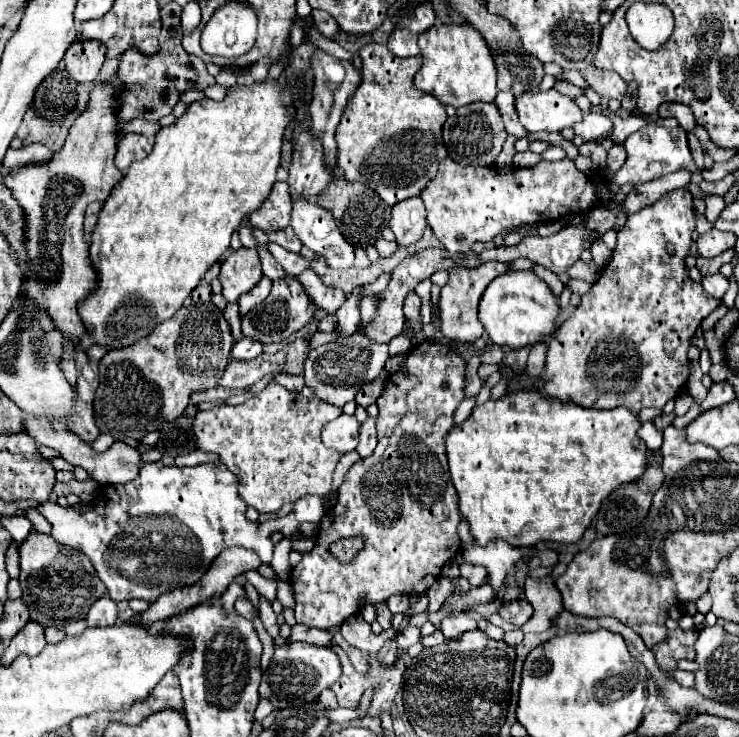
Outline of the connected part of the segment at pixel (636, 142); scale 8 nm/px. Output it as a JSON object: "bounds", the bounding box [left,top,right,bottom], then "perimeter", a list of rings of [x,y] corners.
{"bounds":[614,118,696,184],"perimeter":[[[660,118],[648,128],[634,132],[624,142],[624,148],[628,152],[628,158],[624,166],[614,174],[616,184],[642,184],[642,182],[650,182],[654,178],[660,178],[676,170],[696,172],[696,164],[692,162],[692,154],[688,150],[686,132],[680,128],[680,124],[674,118]]]}

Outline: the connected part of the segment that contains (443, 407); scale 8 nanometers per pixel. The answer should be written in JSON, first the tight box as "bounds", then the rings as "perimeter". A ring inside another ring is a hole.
{"bounds":[290,340,466,628],"perimeter":[[[426,340],[426,342],[422,342],[422,344],[418,344],[418,346],[414,346],[414,348],[410,350],[410,356],[408,356],[408,360],[406,360],[406,368],[408,368],[406,374],[396,372],[396,374],[392,374],[392,376],[388,378],[388,382],[386,382],[382,394],[380,394],[378,400],[376,400],[376,404],[378,404],[378,408],[380,408],[380,414],[378,414],[378,446],[376,446],[374,454],[368,456],[368,458],[358,460],[358,462],[348,470],[348,474],[346,474],[342,486],[338,488],[338,500],[336,500],[334,510],[330,510],[330,512],[322,518],[322,522],[320,522],[320,532],[318,532],[318,538],[316,538],[314,548],[304,554],[304,558],[302,558],[302,562],[300,562],[298,566],[292,568],[290,586],[292,586],[294,596],[296,596],[296,608],[294,608],[296,620],[298,620],[300,624],[310,626],[310,628],[340,626],[348,616],[358,614],[364,604],[386,602],[386,600],[388,600],[390,596],[394,596],[394,594],[424,594],[424,592],[434,584],[434,580],[440,578],[442,566],[448,564],[448,562],[452,562],[452,560],[458,556],[460,548],[462,548],[462,542],[460,542],[458,532],[456,532],[456,526],[458,526],[458,522],[460,522],[462,518],[460,518],[460,508],[458,508],[458,494],[456,494],[456,488],[452,486],[450,472],[448,472],[444,438],[446,438],[448,430],[454,426],[452,416],[454,416],[456,406],[464,400],[464,386],[466,386],[464,374],[466,374],[466,364],[464,364],[464,360],[462,360],[450,346],[440,346],[440,344],[432,342],[432,340]],[[358,534],[362,534],[362,536],[366,538],[366,540],[364,540],[362,552],[360,552],[358,556],[354,556],[350,562],[338,562],[338,560],[330,554],[330,544],[336,542],[336,540],[340,540],[340,538],[350,538],[350,536],[358,536]]]}

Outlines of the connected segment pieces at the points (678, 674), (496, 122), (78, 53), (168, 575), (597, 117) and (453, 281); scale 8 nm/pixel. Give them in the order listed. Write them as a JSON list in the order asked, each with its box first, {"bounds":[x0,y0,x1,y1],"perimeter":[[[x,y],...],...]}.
[{"bounds":[670,670,694,688],"perimeter":[[[674,670],[674,672],[670,672],[670,678],[674,678],[680,686],[688,686],[688,688],[692,688],[694,686],[694,674],[692,672],[684,672],[684,670]]]},{"bounds":[442,102,506,166],"perimeter":[[[474,102],[464,108],[456,110],[456,116],[450,116],[442,128],[444,144],[448,148],[448,154],[454,162],[462,166],[494,166],[504,140],[506,140],[506,130],[504,122],[500,118],[500,112],[496,106],[490,102]]]},{"bounds":[64,40,104,84],"perimeter":[[[76,40],[66,50],[64,62],[66,62],[66,72],[78,84],[94,82],[104,62],[104,44],[96,40],[84,40],[84,42]]]},{"bounds":[38,462,280,602],"perimeter":[[[148,462],[148,464],[142,466],[142,470],[140,470],[140,474],[138,474],[136,480],[132,480],[132,482],[128,482],[128,484],[104,486],[104,488],[100,490],[100,498],[98,498],[94,504],[86,504],[86,506],[82,506],[82,508],[72,508],[72,506],[62,508],[62,506],[56,504],[56,502],[42,502],[42,504],[38,506],[38,510],[40,510],[40,514],[52,524],[50,536],[52,536],[56,542],[64,544],[64,546],[70,546],[70,548],[76,548],[76,550],[84,552],[84,554],[92,560],[92,564],[94,564],[94,568],[96,568],[96,572],[98,572],[98,576],[100,576],[100,580],[108,586],[108,596],[110,596],[112,600],[116,600],[116,602],[122,602],[122,600],[140,598],[140,596],[142,596],[140,592],[146,590],[146,588],[142,588],[140,584],[170,586],[170,588],[172,588],[172,586],[190,586],[190,584],[198,582],[198,580],[204,576],[204,572],[208,570],[208,566],[214,562],[214,558],[216,558],[224,548],[228,548],[228,546],[252,548],[252,550],[256,550],[256,554],[260,556],[262,564],[270,564],[274,551],[274,544],[272,540],[270,540],[270,532],[272,532],[272,530],[280,530],[280,518],[270,520],[270,522],[262,522],[262,524],[250,522],[250,520],[246,518],[246,514],[244,514],[244,512],[246,512],[246,504],[244,504],[242,498],[238,496],[236,486],[238,486],[236,476],[234,476],[222,462],[218,462],[218,464],[198,464],[198,466],[164,466],[162,462]]]},{"bounds":[574,112,612,142],"perimeter":[[[590,112],[584,116],[580,124],[574,124],[574,132],[582,136],[586,142],[600,142],[602,138],[610,136],[612,128],[612,120],[602,112]]]},{"bounds":[440,262,510,344],"perimeter":[[[486,262],[478,268],[454,268],[450,270],[450,280],[440,292],[440,318],[442,318],[442,332],[456,342],[468,342],[474,344],[484,334],[484,328],[478,320],[478,302],[486,290],[486,286],[500,274],[508,272],[510,264],[500,262]]]}]

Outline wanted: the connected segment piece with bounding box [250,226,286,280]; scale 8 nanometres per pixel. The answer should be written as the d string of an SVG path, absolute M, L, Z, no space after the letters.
M250 226L250 230L254 232L254 236L256 236L256 240L258 240L258 254L260 254L260 262L262 262L262 272L264 272L264 276L268 276L268 278L272 278L272 280L278 280L278 278L286 278L286 272L282 270L282 266L268 254L268 250L266 250L266 240L268 240L268 236L262 232L262 230L256 230L256 228L252 228Z

